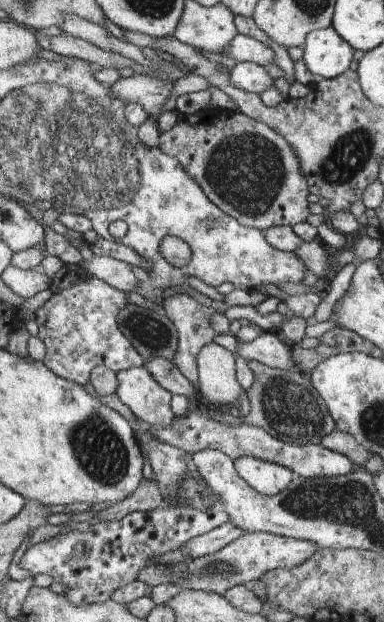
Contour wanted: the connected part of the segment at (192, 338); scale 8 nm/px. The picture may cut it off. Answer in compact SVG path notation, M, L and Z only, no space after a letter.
M186 293L166 297L163 299L163 306L167 312L166 317L174 323L179 335L178 352L175 353L173 363L189 379L191 384L195 384L198 382L197 355L205 345L212 343L216 336L211 323L209 323L209 317L218 312L213 307L201 305L199 301L195 301Z

